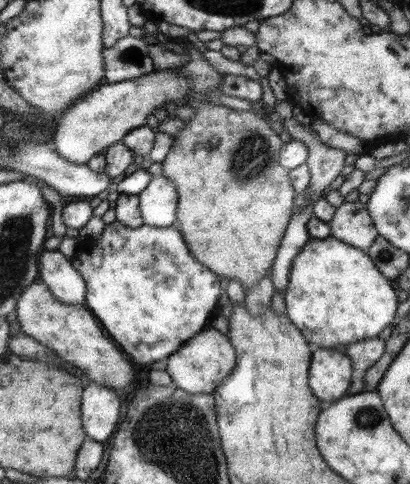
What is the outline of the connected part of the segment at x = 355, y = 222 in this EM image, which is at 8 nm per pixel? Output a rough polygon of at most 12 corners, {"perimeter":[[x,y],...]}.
{"perimeter":[[344,201],[332,236],[363,251],[379,234],[364,203]]}

